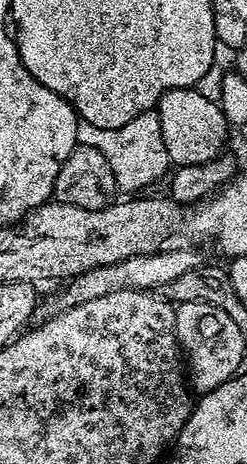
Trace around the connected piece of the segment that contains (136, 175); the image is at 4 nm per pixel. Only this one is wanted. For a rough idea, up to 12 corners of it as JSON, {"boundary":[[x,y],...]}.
{"boundary":[[156,111],[115,129],[78,121],[127,194],[171,166]]}

